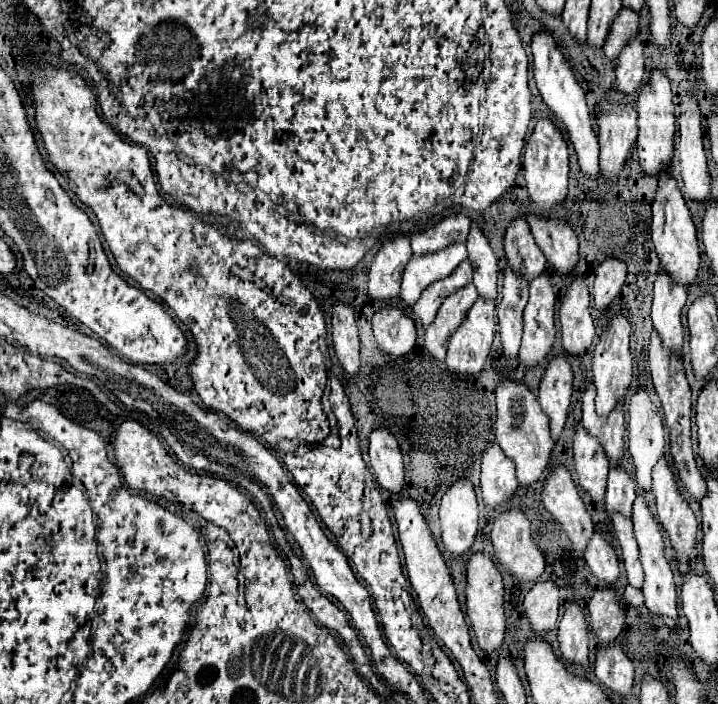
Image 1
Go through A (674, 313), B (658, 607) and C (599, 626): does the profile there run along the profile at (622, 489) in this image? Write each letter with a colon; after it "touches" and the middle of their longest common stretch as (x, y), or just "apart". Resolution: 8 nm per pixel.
A: apart
B: touches (632, 504)
C: apart

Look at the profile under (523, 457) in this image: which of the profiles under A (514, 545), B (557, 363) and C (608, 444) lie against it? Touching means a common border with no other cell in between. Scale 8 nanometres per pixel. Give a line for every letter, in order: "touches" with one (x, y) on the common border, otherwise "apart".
A: apart
B: touches (546, 416)
C: apart

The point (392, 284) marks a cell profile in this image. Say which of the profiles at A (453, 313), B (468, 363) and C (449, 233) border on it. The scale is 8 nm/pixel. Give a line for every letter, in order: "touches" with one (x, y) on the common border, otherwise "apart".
A: apart
B: apart
C: touches (410, 245)

